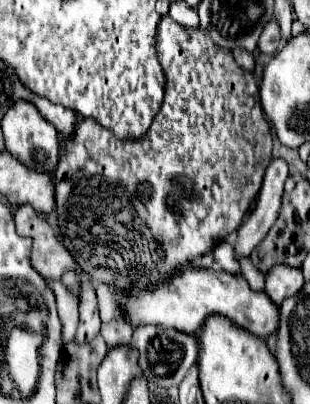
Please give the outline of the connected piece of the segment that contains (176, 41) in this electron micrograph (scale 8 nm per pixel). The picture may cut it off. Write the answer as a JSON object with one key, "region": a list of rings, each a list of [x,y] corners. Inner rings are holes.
{"region":[[[163,17],[157,29],[157,57],[159,63],[163,67],[165,73],[165,93],[169,95],[169,99],[165,99],[161,111],[155,117],[155,123],[151,125],[149,133],[141,139],[117,139],[113,137],[111,131],[103,129],[97,121],[93,119],[79,119],[77,127],[73,131],[73,135],[63,137],[61,139],[61,157],[57,163],[57,171],[53,177],[55,183],[55,211],[57,211],[57,219],[59,219],[59,237],[61,243],[65,245],[65,249],[75,257],[75,261],[79,263],[79,267],[97,281],[103,281],[107,285],[113,285],[117,291],[119,289],[145,289],[153,283],[161,283],[167,277],[171,277],[175,271],[183,269],[189,261],[193,261],[195,257],[201,257],[205,253],[209,253],[219,241],[227,239],[233,231],[237,231],[237,227],[241,225],[245,213],[249,211],[251,201],[255,199],[255,195],[261,189],[263,183],[263,175],[267,165],[271,163],[271,129],[269,123],[263,115],[263,109],[259,105],[259,89],[257,83],[253,79],[253,75],[247,71],[243,71],[231,51],[225,51],[221,47],[217,47],[207,33],[203,33],[201,29],[197,31],[183,31],[183,27],[179,27],[177,23],[173,23],[171,17]]]}

